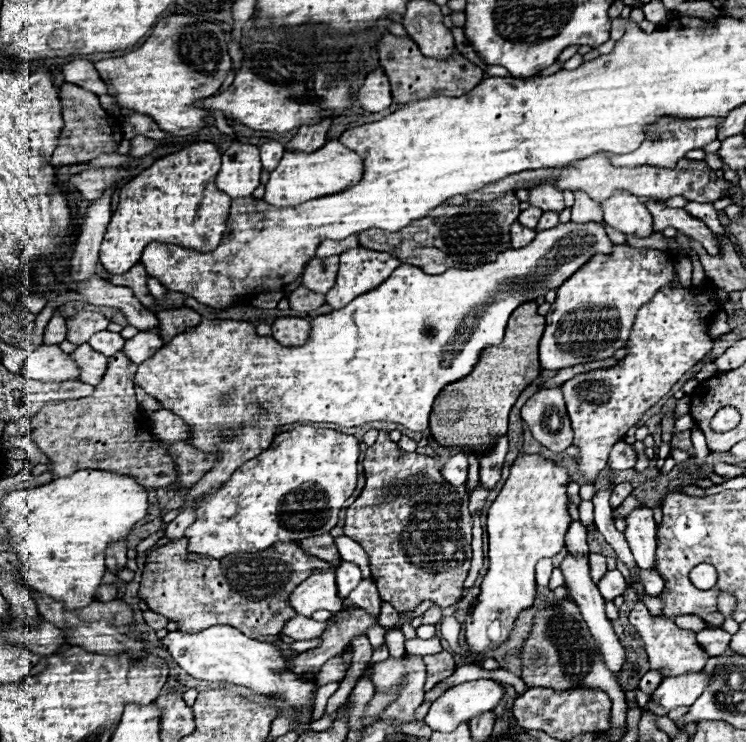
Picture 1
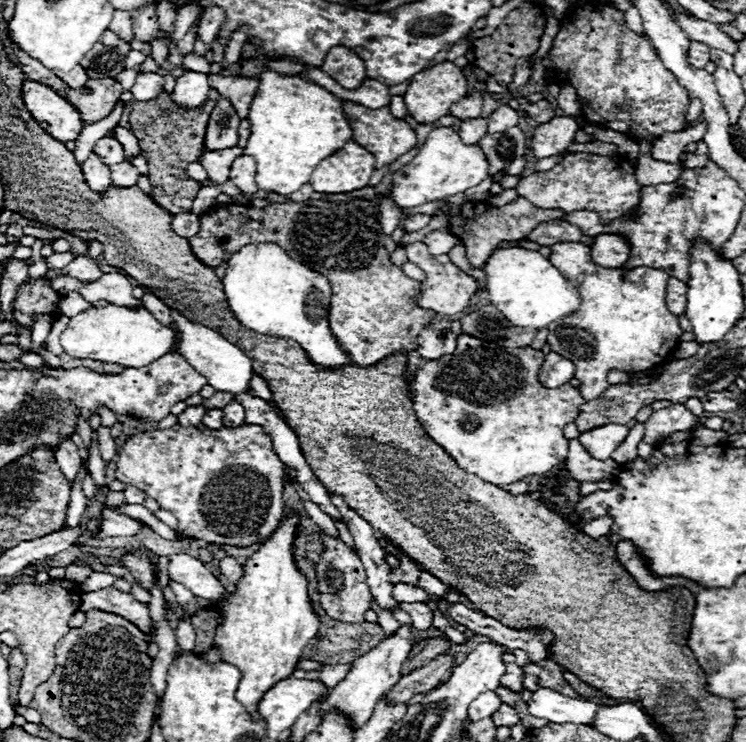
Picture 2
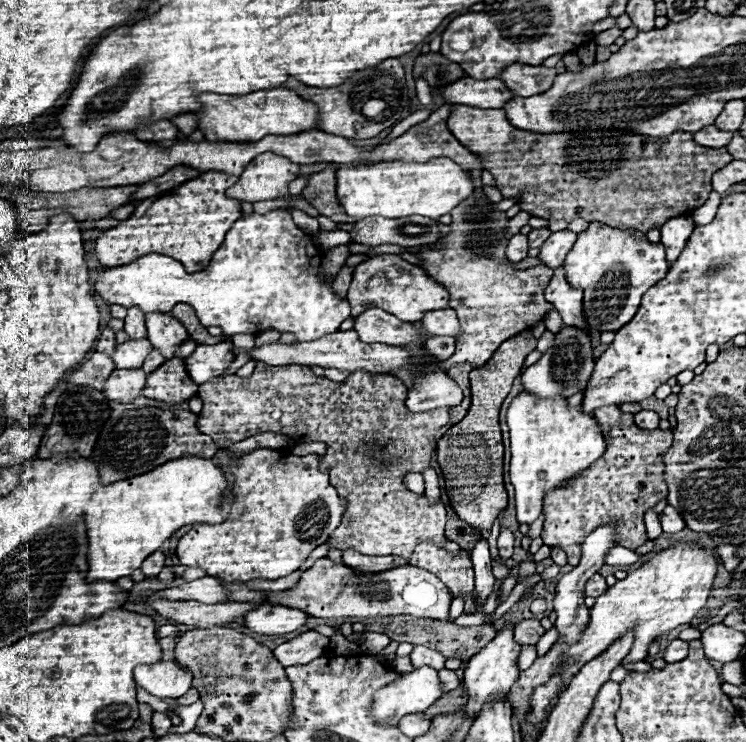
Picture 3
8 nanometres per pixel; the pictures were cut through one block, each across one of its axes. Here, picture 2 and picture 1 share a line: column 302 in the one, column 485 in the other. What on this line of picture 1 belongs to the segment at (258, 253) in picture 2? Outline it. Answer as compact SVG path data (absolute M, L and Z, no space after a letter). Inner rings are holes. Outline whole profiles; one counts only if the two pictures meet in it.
M568 222L568 224L558 224L556 228L550 228L550 230L544 230L544 232L536 232L536 238L526 246L526 248L510 248L506 252L502 252L498 256L496 262L492 264L484 264L484 266L478 266L474 270L458 270L458 268L450 268L446 270L444 274L426 274L422 272L420 268L416 266L410 266L410 264L402 264L398 266L390 280L382 282L378 288L374 288L372 292L366 292L362 296L356 296L348 306L344 306L342 310L334 310L332 314L326 314L326 316L316 316L310 320L312 324L312 334L310 334L310 340L308 344L304 346L298 346L298 348L288 348L288 346L280 346L278 342L274 342L272 338L264 338L264 336L258 336L254 332L254 326L250 322L240 322L240 320L206 320L202 318L200 326L196 330L188 330L186 334L178 334L174 336L174 340L170 340L164 348L160 348L150 360L144 360L134 376L134 384L138 384L146 394L154 396L166 410L172 410L174 414L182 416L186 424L192 426L192 432L194 436L188 438L190 444L194 444L196 448L202 448L206 452L220 452L220 460L218 460L218 466L214 470L210 470L206 476L202 476L200 482L196 482L196 486L190 490L184 506L180 508L180 514L170 522L170 526L166 528L166 536L170 538L170 542L176 542L180 538L184 538L184 530L194 524L196 516L194 516L194 502L202 496L202 494L210 494L214 492L218 486L222 486L222 482L226 482L238 466L242 466L246 460L258 456L258 452L266 450L270 446L270 440L274 440L276 436L276 428L284 426L284 424L292 424L292 422L304 422L304 420L310 420L310 422L332 422L332 424L340 424L340 426L362 426L366 422L376 422L376 420L386 420L386 422L396 422L396 424L402 424L406 426L408 430L414 430L414 432L422 432L428 428L428 416L430 416L430 410L432 410L432 404L436 400L436 396L440 394L440 390L452 382L458 382L462 380L464 376L468 376L472 370L474 370L474 364L478 364L478 358L482 356L482 350L488 348L488 346L498 346L504 338L504 328L506 328L506 322L508 318L512 316L512 312L520 306L520 304L526 304L526 302L532 302L540 296L544 296L548 290L558 290L582 264L586 264L594 254L610 254L612 250L612 242L610 238L606 236L604 228L600 224L574 224L574 222ZM224 426L230 426L232 432L234 432L234 438L230 442L224 442L220 432Z

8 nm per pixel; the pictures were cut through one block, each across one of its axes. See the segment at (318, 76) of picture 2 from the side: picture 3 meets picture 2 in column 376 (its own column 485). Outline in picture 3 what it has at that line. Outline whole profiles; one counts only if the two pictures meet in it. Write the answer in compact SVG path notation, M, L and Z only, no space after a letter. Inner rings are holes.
M468 76L444 86L440 92L446 102L476 108L504 108L514 98L500 80L470 80Z

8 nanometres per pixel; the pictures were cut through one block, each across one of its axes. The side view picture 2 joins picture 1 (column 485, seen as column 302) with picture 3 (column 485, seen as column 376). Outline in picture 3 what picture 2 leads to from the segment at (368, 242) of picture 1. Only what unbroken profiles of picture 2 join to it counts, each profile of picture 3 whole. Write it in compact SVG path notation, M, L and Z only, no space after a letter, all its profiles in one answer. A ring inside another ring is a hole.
M472 192L468 200L452 210L452 232L442 238L446 240L446 246L440 250L424 248L418 252L422 258L420 266L426 274L448 288L448 306L456 310L462 328L462 338L456 340L456 352L446 362L438 364L444 372L458 362L474 366L486 364L502 342L530 330L552 310L552 304L544 298L544 290L554 270L542 264L528 270L510 268L504 254L508 244L504 238L508 218L504 212L490 210L488 204L490 200L484 192Z

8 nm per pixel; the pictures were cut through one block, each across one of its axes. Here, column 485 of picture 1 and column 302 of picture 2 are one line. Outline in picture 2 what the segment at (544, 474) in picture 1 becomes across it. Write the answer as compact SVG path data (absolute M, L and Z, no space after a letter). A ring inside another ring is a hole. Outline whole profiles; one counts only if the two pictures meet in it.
M292 516L278 526L274 536L266 544L262 544L260 550L252 558L248 558L248 562L244 564L244 576L236 584L236 592L230 594L230 598L226 602L218 604L224 610L224 616L222 616L222 624L218 624L218 628L216 628L214 642L216 642L216 648L220 650L220 660L234 664L242 672L236 700L246 708L246 712L250 714L252 720L262 720L262 716L258 712L258 700L262 700L262 696L274 684L278 684L280 680L286 680L294 674L294 670L300 662L302 650L306 648L310 638L316 636L318 624L320 624L318 616L310 604L310 598L308 598L308 582L296 570L292 550L290 550L296 522L298 522L298 516Z

